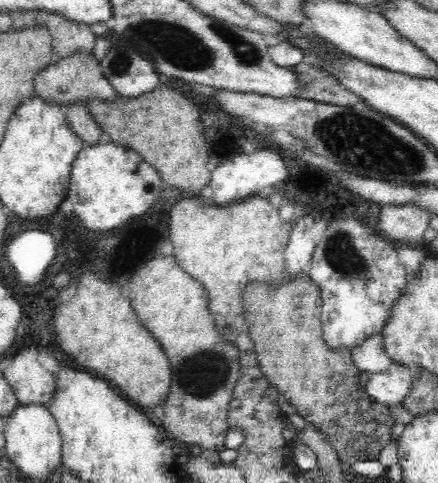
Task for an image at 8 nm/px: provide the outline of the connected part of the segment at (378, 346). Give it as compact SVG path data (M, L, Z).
M370 336L360 348L354 348L351 352L354 365L368 376L385 373L393 364L385 350L384 338Z

